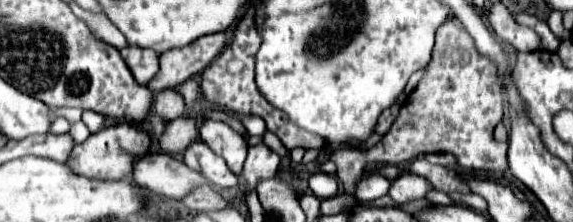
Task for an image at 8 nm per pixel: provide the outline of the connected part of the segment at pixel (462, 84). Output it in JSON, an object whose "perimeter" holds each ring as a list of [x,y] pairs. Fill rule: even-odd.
{"perimeter":[[[448,17],[436,31],[434,55],[424,79],[402,105],[398,119],[384,135],[382,143],[368,151],[338,149],[328,153],[328,159],[336,163],[344,195],[350,195],[352,199],[356,199],[356,183],[366,165],[402,165],[420,153],[452,153],[462,167],[486,173],[508,173],[508,145],[498,143],[492,137],[502,115],[504,95],[500,89],[498,67],[478,53],[474,39],[468,35],[464,25],[456,17]]]}

